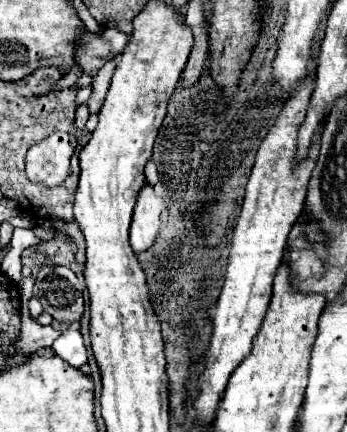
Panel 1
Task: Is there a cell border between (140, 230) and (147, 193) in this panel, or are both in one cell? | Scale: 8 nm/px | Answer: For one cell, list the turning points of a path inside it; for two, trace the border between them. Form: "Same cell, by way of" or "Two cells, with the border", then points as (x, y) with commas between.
Same cell, by way of (150, 214)

